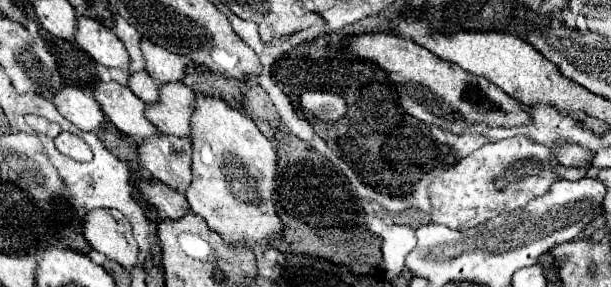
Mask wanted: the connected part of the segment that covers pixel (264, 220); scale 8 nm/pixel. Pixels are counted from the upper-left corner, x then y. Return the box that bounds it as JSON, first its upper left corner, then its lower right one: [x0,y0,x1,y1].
[185,94,283,248]

